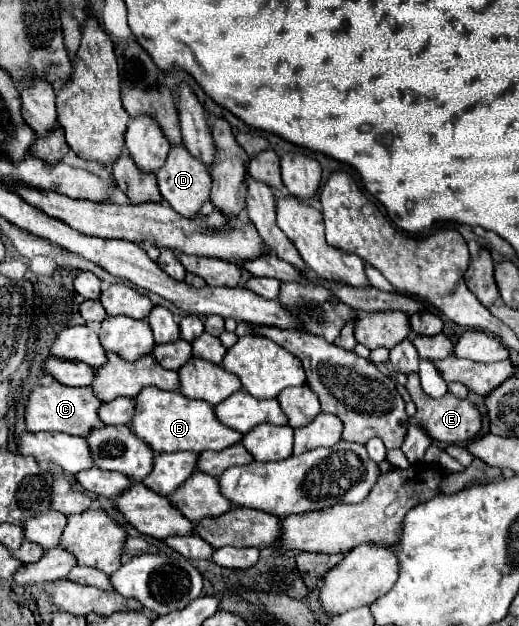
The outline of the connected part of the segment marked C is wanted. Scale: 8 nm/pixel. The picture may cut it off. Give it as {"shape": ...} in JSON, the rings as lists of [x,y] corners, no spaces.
{"shape":[[[51,383],[47,387],[35,387],[29,395],[25,423],[33,433],[39,431],[63,431],[69,435],[87,437],[93,429],[103,429],[105,423],[99,419],[101,399],[93,393],[91,387],[65,387],[61,383]]]}

